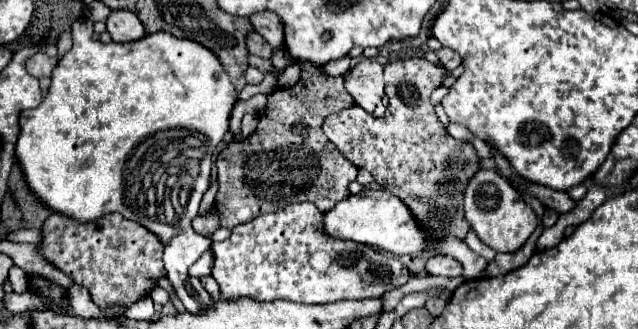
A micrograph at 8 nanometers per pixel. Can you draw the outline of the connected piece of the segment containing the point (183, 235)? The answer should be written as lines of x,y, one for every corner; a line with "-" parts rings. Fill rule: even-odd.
79,19
73,23
71,27
72,50
68,54
64,54
60,58
58,66
54,68
48,96
42,100
42,104
38,108
32,108
32,110
26,110
20,114
20,136
16,142
18,162
24,168
24,174
26,174
26,180
28,180
28,186
32,188
32,192
52,210
66,214
66,216
72,216
78,222
96,220
108,212
120,212
128,220
142,224
154,236
158,236
158,240
164,244
166,278
170,280
170,284
176,290
178,298
182,300
184,308
188,312
200,312
202,308
206,308
210,304
210,296
206,294
206,290
202,288
198,278
190,278
188,268
206,250
210,250
212,242
210,242
210,238
204,238
204,236
194,232
192,220
198,216
200,200
210,186
210,166
212,166
210,158
214,154
214,148
222,142
224,134
228,132
228,120
230,120
230,114
232,114
234,104
238,100
238,94
234,90
230,76
224,72
224,66
220,64
220,60
216,60
216,54
210,48
204,48
202,44
198,44
194,40
180,40
180,38
172,36
170,32
154,32
154,34
146,34
144,38
140,38
132,44
116,44
116,42
102,44
100,40
93,39
93,25
94,23
89,19

